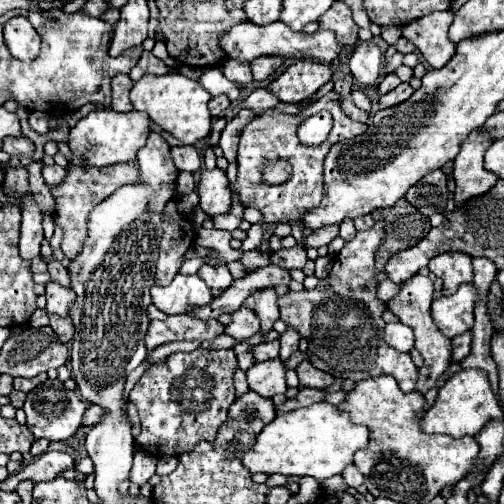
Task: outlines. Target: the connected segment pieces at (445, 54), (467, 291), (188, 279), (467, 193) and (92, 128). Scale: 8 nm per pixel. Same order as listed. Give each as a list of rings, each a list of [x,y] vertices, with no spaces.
[[[444,10],[422,16],[402,28],[402,36],[416,46],[416,50],[430,64],[430,68],[446,66],[456,52],[456,46],[448,40],[448,28],[452,20],[454,12]]]
[[[462,284],[456,294],[442,296],[432,302],[432,320],[436,328],[448,336],[460,336],[474,326],[474,302],[478,300],[478,290],[474,284]]]
[[[178,274],[168,286],[152,286],[152,304],[164,314],[186,314],[192,306],[204,306],[212,300],[212,290],[198,274]]]
[[[478,130],[478,134],[472,132],[460,146],[452,170],[452,178],[456,182],[456,206],[462,206],[466,200],[486,194],[498,182],[496,174],[484,170],[484,152],[490,146],[490,142],[492,140],[484,134],[484,130]]]
[[[94,110],[86,118],[82,118],[76,128],[70,130],[70,150],[72,160],[70,164],[78,166],[110,166],[118,162],[132,162],[136,160],[136,152],[146,144],[150,128],[150,116],[146,112],[130,110],[130,112],[116,112],[116,110]]]

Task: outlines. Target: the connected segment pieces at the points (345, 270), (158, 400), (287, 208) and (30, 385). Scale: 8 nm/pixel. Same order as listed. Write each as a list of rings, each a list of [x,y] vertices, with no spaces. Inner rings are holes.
[[[382,222],[374,224],[370,230],[358,232],[354,240],[346,242],[334,258],[328,278],[320,280],[314,290],[288,292],[278,298],[280,318],[308,340],[308,360],[316,368],[332,374],[334,378],[348,378],[352,382],[366,380],[374,374],[390,374],[396,378],[402,392],[412,392],[418,368],[414,366],[410,354],[390,348],[382,340],[382,312],[386,310],[386,304],[376,298],[378,282],[374,280],[374,254],[382,242],[382,236]]]
[[[194,350],[178,352],[154,362],[132,388],[128,400],[136,404],[142,432],[136,444],[152,456],[180,456],[190,452],[198,442],[216,438],[218,428],[226,422],[228,408],[236,400],[232,376],[238,360],[232,350]]]
[[[332,90],[328,92],[322,100],[310,104],[306,110],[302,110],[296,116],[290,114],[278,114],[274,110],[266,110],[262,114],[258,114],[242,132],[240,136],[240,148],[238,148],[238,176],[234,182],[234,194],[238,198],[238,202],[248,208],[254,206],[256,210],[262,212],[262,222],[266,224],[278,224],[278,222],[298,222],[300,216],[312,208],[316,208],[322,200],[322,192],[324,192],[324,158],[328,154],[328,150],[340,142],[340,140],[352,140],[356,136],[362,136],[366,132],[366,124],[362,122],[354,122],[350,120],[342,106],[340,106],[340,96]],[[320,110],[328,110],[334,116],[334,128],[330,132],[330,136],[318,146],[304,146],[300,144],[296,130],[300,126],[300,122]],[[278,158],[284,158],[292,164],[292,178],[286,184],[280,186],[266,186],[262,182],[262,168]]]
[[[38,374],[38,376],[30,378],[30,380],[28,380],[28,378],[16,378],[16,380],[14,380],[14,390],[30,392],[30,390],[34,390],[38,384],[42,384],[46,378],[48,378],[46,374]]]

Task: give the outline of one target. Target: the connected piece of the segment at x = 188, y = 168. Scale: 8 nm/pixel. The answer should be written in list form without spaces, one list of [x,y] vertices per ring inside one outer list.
[[[180,146],[172,148],[172,160],[178,170],[182,172],[198,172],[200,170],[200,158],[194,146]]]

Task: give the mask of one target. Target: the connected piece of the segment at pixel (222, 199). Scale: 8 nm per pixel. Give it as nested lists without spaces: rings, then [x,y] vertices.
[[[220,168],[204,170],[198,182],[198,196],[200,196],[200,208],[210,218],[218,214],[228,214],[232,206],[232,194],[226,172]]]

